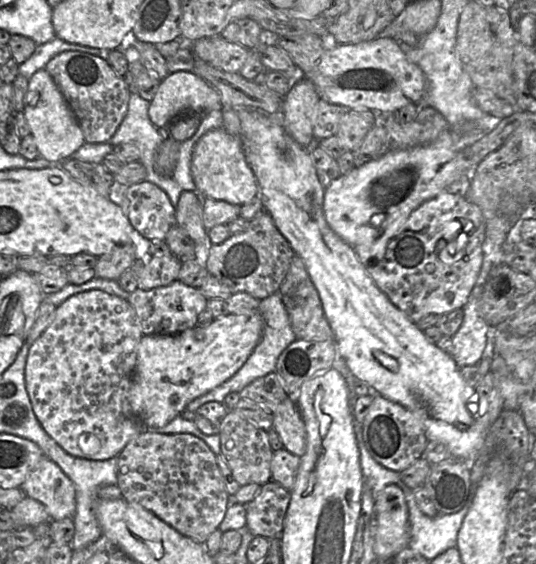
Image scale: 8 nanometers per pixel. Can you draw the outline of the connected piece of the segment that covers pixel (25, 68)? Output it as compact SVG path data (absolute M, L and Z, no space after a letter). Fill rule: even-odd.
M55 37L46 43L37 45L33 54L29 58L18 64L18 73L29 80L37 70L44 69L46 64L56 55L65 51L86 53L88 50L91 50L92 52L92 47L72 44Z

